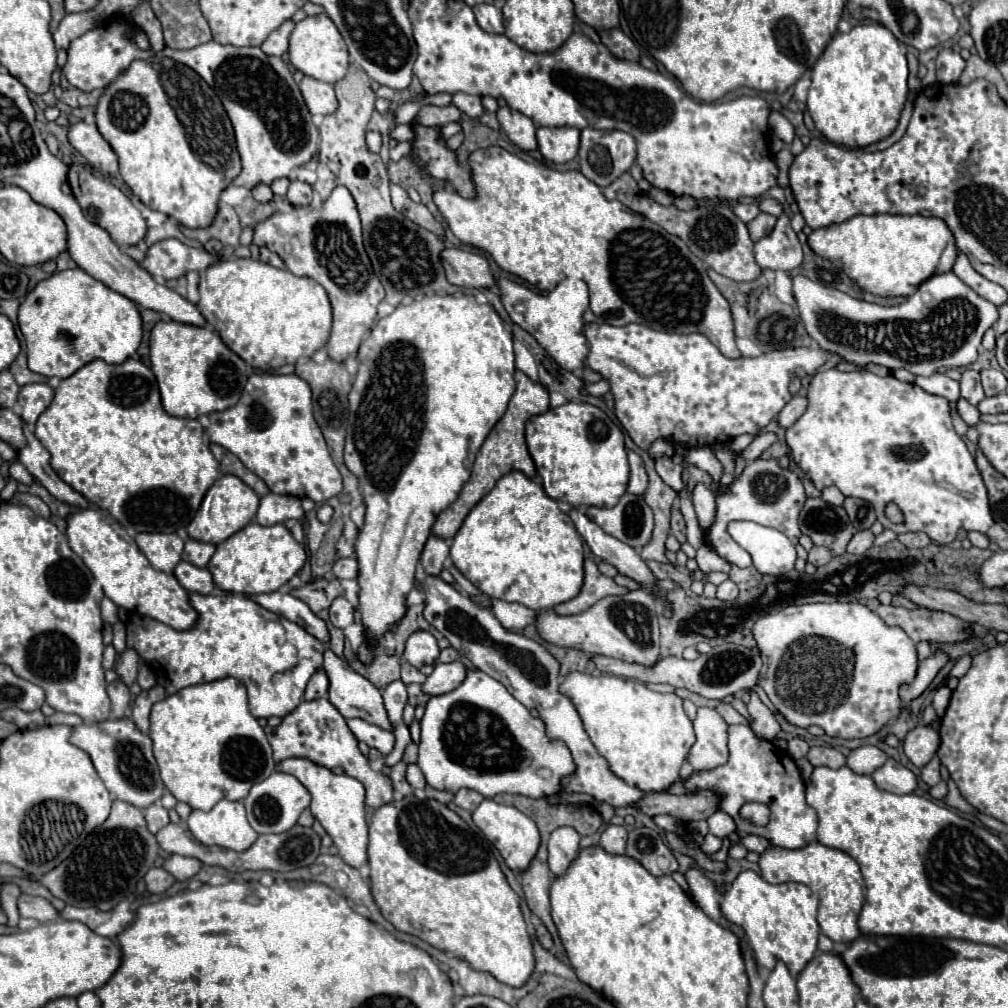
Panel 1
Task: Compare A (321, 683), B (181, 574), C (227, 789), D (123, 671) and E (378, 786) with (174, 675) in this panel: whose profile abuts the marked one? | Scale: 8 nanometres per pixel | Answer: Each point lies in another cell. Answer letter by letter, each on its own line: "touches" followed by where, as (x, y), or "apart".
A: touches (308, 682)
B: touches (197, 593)
C: touches (221, 679)
D: touches (136, 651)
E: touches (293, 709)

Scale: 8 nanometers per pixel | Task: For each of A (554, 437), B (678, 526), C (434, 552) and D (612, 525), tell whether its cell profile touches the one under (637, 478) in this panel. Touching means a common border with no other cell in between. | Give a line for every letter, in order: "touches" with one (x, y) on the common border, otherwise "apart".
A: touches (629, 471)
B: apart
C: apart
D: touches (634, 493)

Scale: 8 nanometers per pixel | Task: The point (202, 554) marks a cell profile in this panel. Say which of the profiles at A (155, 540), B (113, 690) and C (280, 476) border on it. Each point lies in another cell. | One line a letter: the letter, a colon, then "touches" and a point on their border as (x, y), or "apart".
A: touches (183, 549)
B: apart
C: apart

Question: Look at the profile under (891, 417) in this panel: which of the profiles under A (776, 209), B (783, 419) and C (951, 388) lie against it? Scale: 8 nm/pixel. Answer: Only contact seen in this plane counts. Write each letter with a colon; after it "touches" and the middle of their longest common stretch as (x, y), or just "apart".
A: apart
B: touches (801, 415)
C: touches (931, 393)

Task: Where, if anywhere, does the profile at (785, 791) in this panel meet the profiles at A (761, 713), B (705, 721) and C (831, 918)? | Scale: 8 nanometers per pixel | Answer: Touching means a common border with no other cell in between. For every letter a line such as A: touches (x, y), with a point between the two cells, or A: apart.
A: touches (757, 735)
B: touches (728, 755)
C: touches (792, 848)

